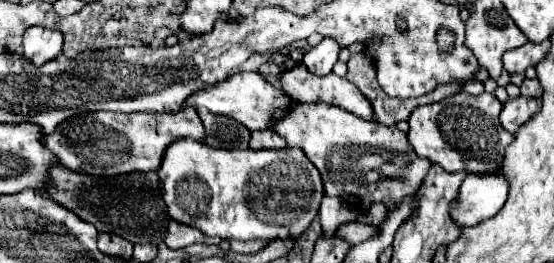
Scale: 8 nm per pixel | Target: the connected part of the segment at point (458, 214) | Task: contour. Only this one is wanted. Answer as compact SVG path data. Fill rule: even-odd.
M504 170L496 174L468 174L460 186L458 202L450 214L460 226L474 226L498 214L508 198L508 180Z

